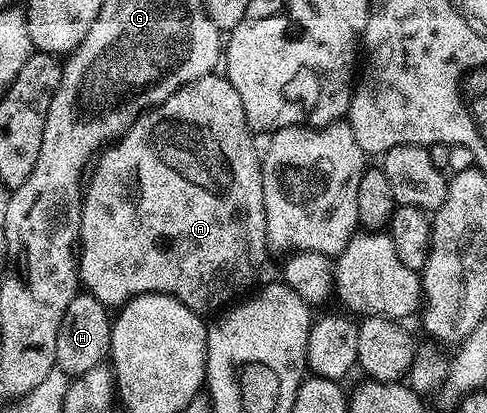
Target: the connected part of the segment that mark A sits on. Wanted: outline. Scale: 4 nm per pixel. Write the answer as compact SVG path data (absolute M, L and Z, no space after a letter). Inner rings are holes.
M213 72L195 79L189 85L172 93L162 105L157 105L148 113L141 114L141 118L124 133L120 141L108 146L100 154L99 160L96 162L97 170L95 170L95 165L92 170L93 178L91 178L92 173L88 178L81 204L80 284L106 307L120 307L141 293L162 293L183 303L192 313L213 315L224 310L234 299L240 298L242 296L240 293L256 279L257 272L260 271L261 264L265 261L265 253L267 254L261 158L259 145L256 145L253 140L255 137L243 115L243 99L239 99L239 91L235 91L235 87L231 87L228 77L220 77ZM252 213L253 237L249 237L249 216Z

